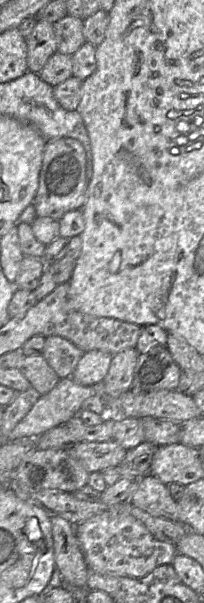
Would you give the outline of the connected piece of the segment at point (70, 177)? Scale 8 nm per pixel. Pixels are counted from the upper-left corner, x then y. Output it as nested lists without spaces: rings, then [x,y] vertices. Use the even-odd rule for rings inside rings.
[[[70,137],[47,140],[39,173],[39,185],[32,202],[36,215],[60,220],[66,212],[81,210],[87,199],[86,152],[80,141]]]

